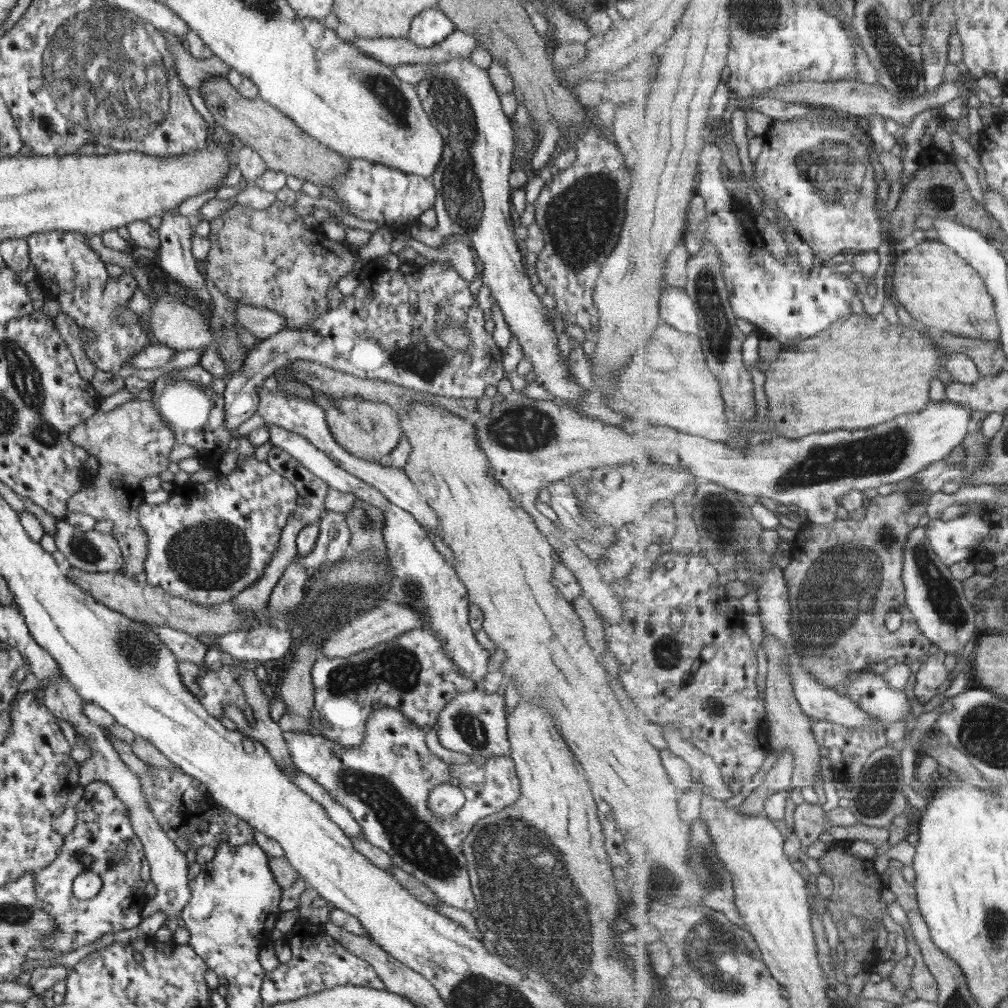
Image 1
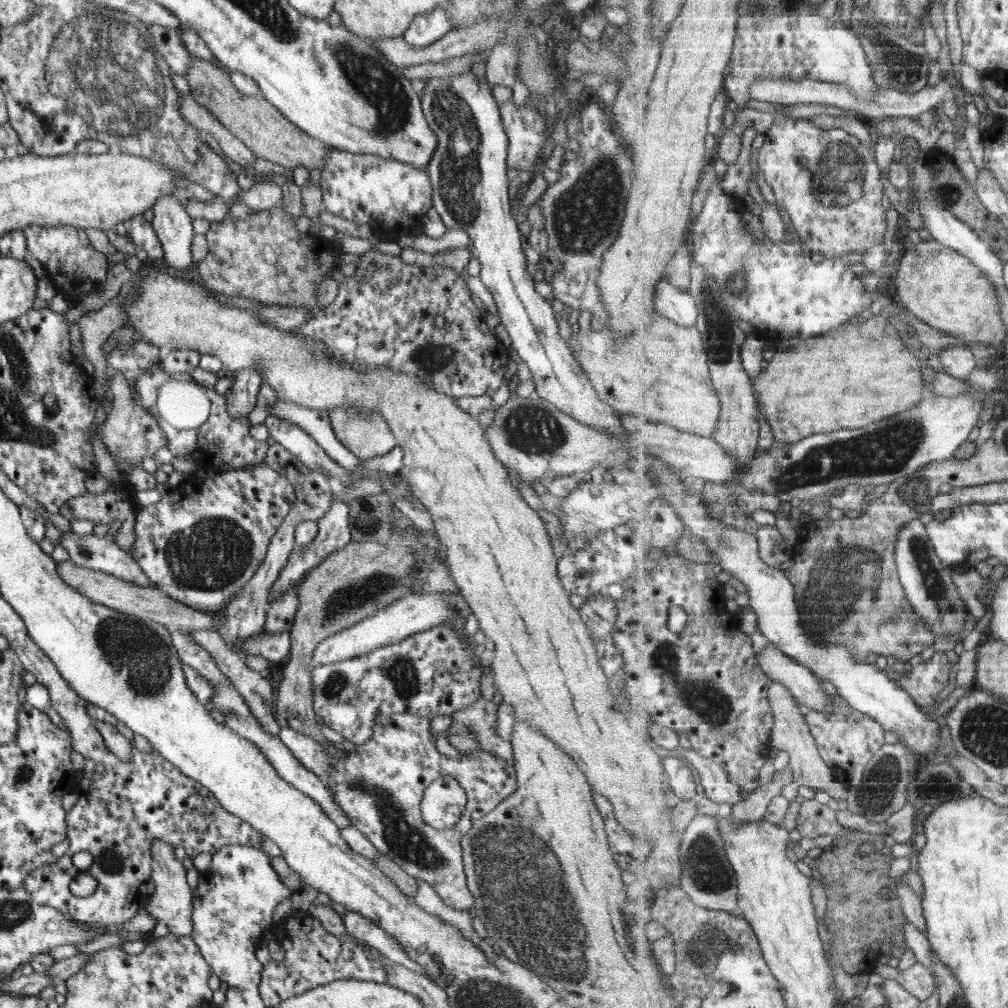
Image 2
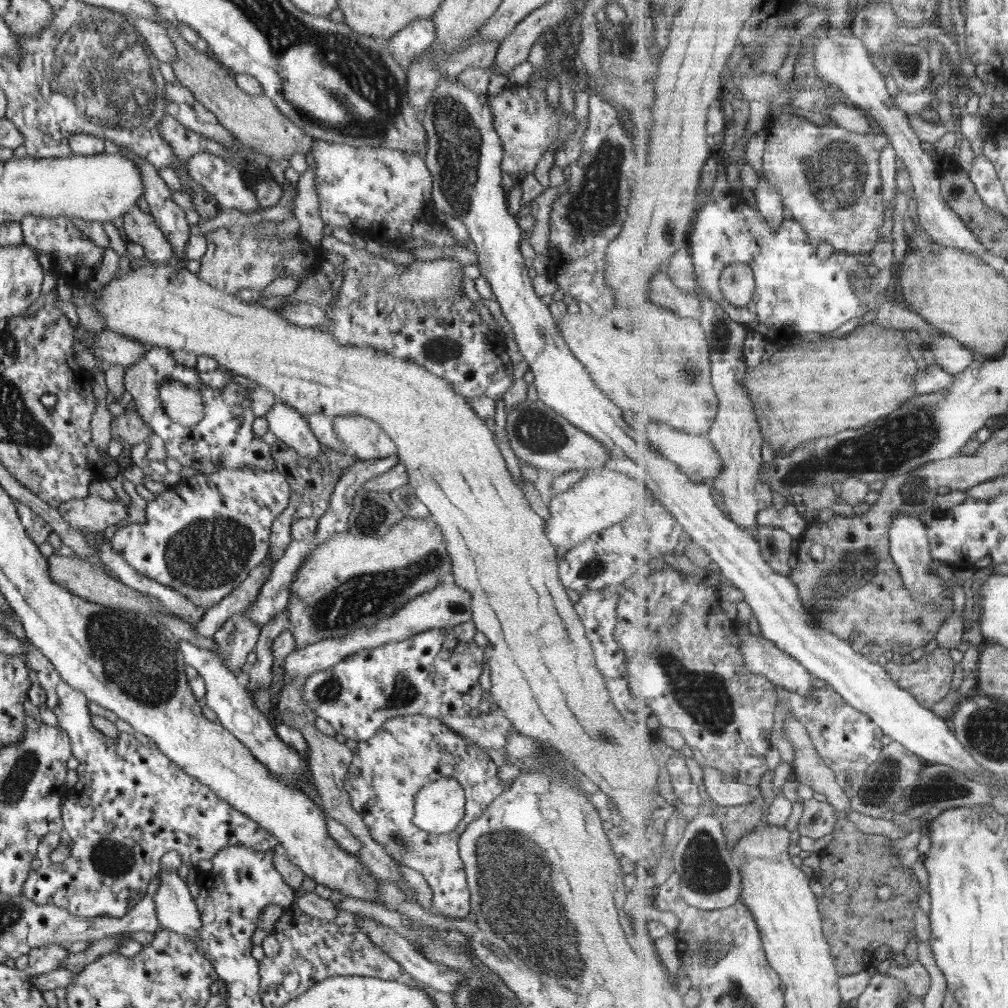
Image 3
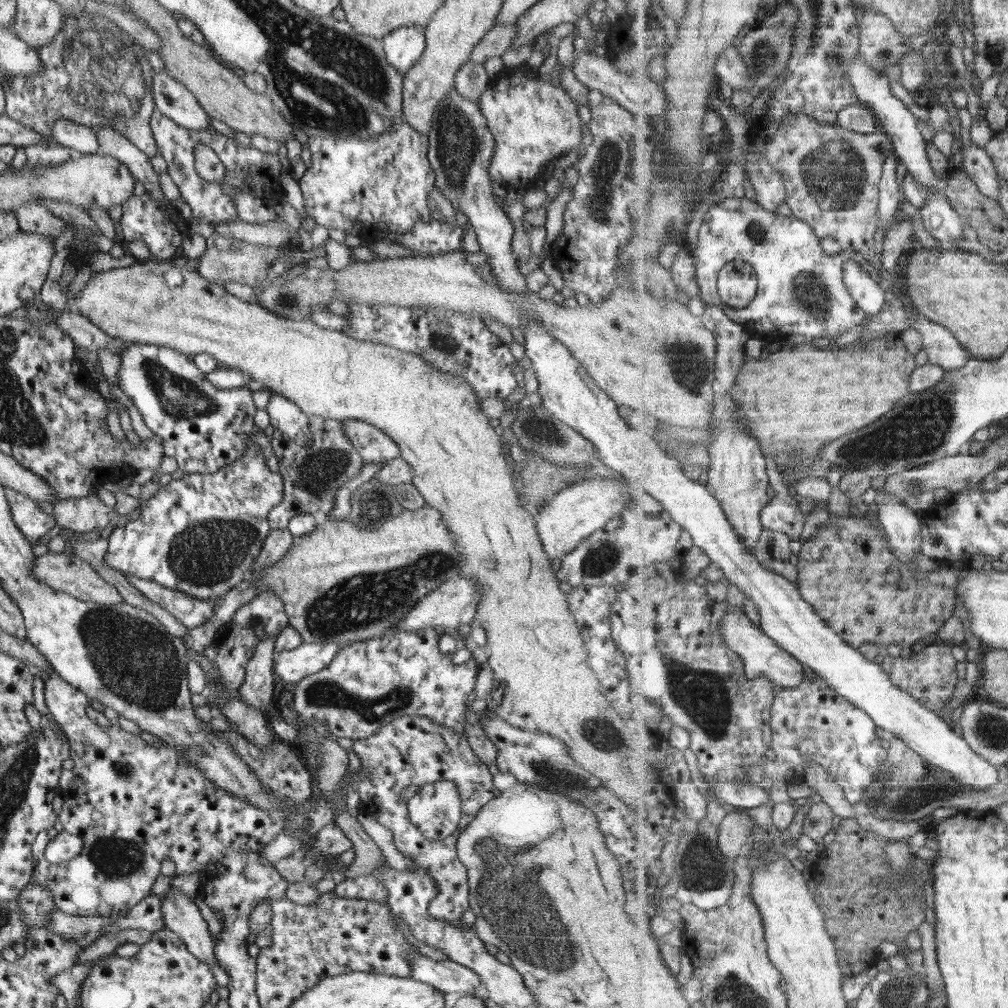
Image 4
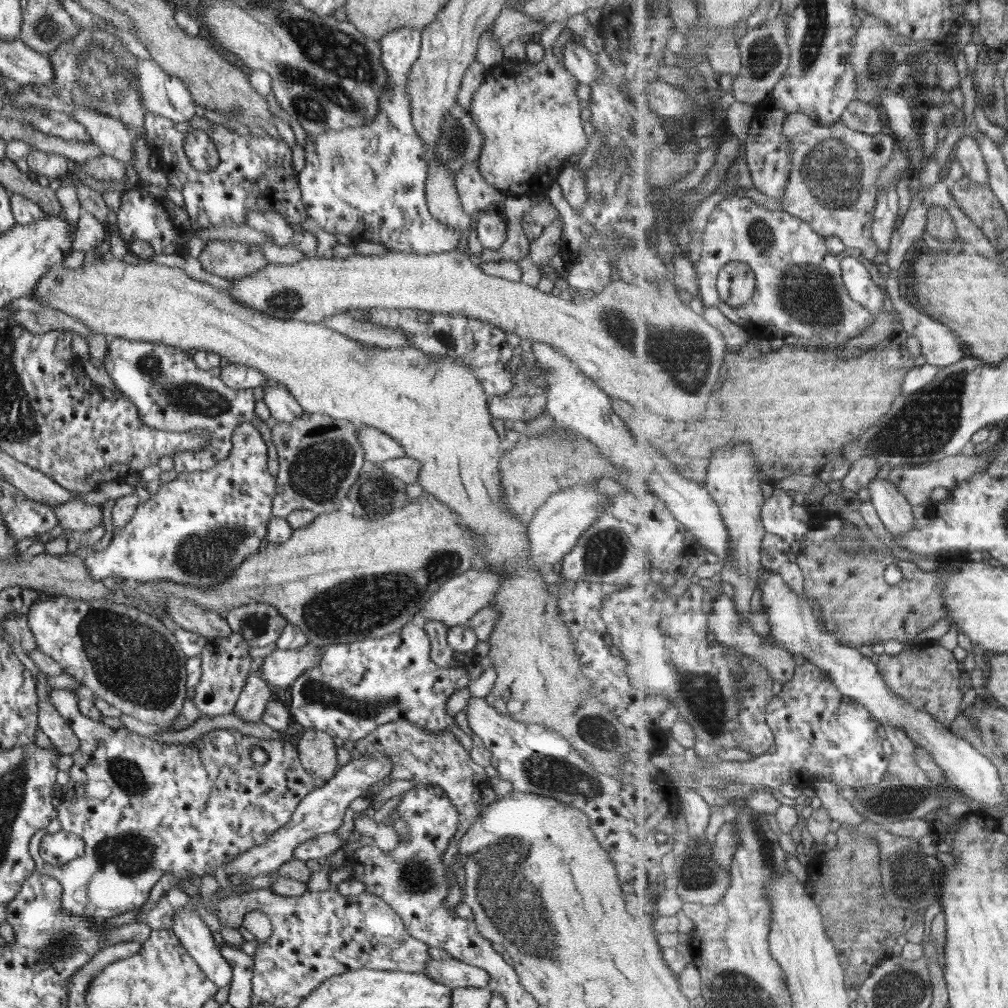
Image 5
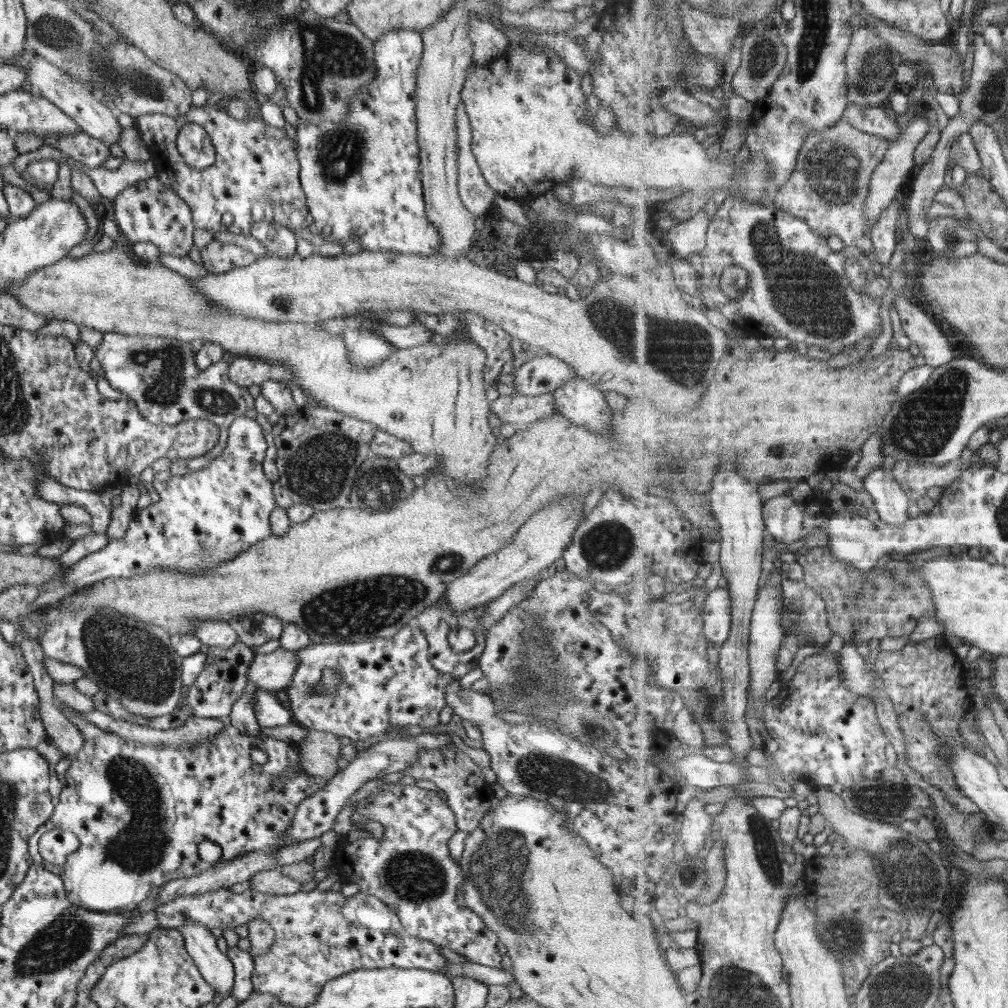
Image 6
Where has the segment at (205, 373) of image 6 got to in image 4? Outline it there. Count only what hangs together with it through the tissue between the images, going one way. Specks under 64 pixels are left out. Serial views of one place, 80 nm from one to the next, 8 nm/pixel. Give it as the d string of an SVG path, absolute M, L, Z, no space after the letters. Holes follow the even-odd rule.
M123 342L122 351L118 354L119 370L117 385L119 390L131 400L137 408L147 428L162 438L165 456L176 461L179 470L203 475L213 474L228 462L235 460L245 449L249 441L258 444L267 470L278 472L278 460L270 440L265 437L263 429L255 428L254 412L256 411L251 390L245 387L223 389L214 387L205 375L195 367L186 355L164 346L145 343ZM176 383L185 393L185 403L179 412L165 412L159 402L159 390ZM196 407L199 414L191 420L175 419Z

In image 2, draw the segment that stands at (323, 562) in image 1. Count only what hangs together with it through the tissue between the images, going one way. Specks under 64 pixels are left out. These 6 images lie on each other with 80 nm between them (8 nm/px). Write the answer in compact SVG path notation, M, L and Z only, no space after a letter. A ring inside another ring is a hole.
M330 499L331 506L327 509L327 512L316 520L316 535L306 544L297 545L293 547L293 550L288 556L285 566L281 568L277 580L271 585L271 590L269 590L269 602L273 601L275 597L279 597L283 591L287 591L289 586L295 585L297 581L308 573L313 566L317 566L325 556L331 554L333 550L345 546L349 539L349 529L347 528L347 512L349 512L350 504L344 503L339 499Z

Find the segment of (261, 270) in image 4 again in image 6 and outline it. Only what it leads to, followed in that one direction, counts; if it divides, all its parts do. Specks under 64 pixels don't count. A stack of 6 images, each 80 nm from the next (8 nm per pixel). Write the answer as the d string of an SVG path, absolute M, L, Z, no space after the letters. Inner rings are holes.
M213 240L200 250L200 259L208 273L221 274L252 263L256 258L235 244L224 245Z

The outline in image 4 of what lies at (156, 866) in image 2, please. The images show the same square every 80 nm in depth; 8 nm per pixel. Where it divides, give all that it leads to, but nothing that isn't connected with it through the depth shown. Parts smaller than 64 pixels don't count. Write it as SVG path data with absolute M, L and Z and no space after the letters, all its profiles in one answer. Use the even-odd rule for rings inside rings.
M171 886L166 890L160 904L164 928L174 932L186 949L203 964L209 967L219 986L226 986L229 977L219 966L213 954L213 941L207 931L207 923L203 921L199 909L191 899Z

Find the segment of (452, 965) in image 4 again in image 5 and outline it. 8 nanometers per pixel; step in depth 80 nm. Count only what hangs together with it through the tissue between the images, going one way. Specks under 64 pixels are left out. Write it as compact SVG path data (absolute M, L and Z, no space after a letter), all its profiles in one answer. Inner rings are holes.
M430 960L425 967L423 974L429 978L435 980L439 984L444 984L448 986L450 990L457 987L473 987L473 988L483 988L489 987L490 976L483 970L477 967L463 964L463 962L457 962L455 960Z

